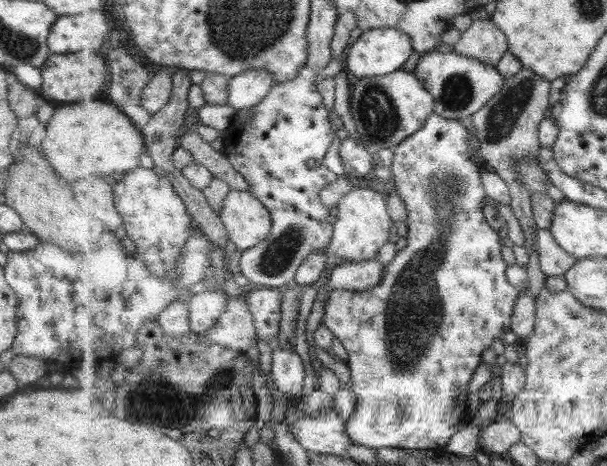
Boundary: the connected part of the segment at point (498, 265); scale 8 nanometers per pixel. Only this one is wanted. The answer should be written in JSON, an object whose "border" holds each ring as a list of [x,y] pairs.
{"border":[[[434,112],[428,121],[416,134],[406,138],[404,142],[393,149],[393,161],[390,171],[395,181],[396,193],[402,198],[408,210],[407,224],[409,234],[407,244],[385,266],[385,274],[382,281],[376,287],[368,291],[354,291],[337,289],[329,293],[330,299],[326,303],[326,315],[323,325],[332,331],[332,334],[341,342],[347,351],[348,358],[344,363],[351,372],[350,383],[352,389],[359,397],[354,415],[346,421],[347,431],[353,445],[372,447],[378,450],[382,447],[394,447],[402,450],[444,450],[450,439],[467,424],[467,418],[471,413],[470,395],[468,393],[470,383],[477,372],[484,370],[483,355],[488,348],[492,348],[496,338],[511,338],[514,305],[518,302],[520,289],[514,287],[506,279],[506,261],[502,259],[502,245],[504,241],[500,235],[488,225],[484,217],[484,201],[486,201],[486,188],[482,183],[482,172],[485,163],[480,165],[472,158],[470,147],[470,131],[461,120],[448,119],[446,116]]]}

